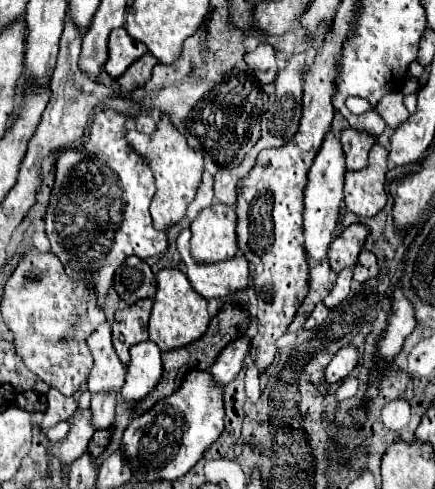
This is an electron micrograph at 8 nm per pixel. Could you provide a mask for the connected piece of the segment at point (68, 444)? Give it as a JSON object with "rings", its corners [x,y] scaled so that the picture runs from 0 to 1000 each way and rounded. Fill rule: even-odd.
{"rings":[[[177,836],[154,861],[163,865],[163,877],[149,890],[149,898],[117,906],[117,914],[113,914],[113,922],[149,955],[163,951],[168,943],[177,943],[195,926],[200,906],[205,906],[209,890],[218,885],[218,877],[209,869],[209,836]]]}

